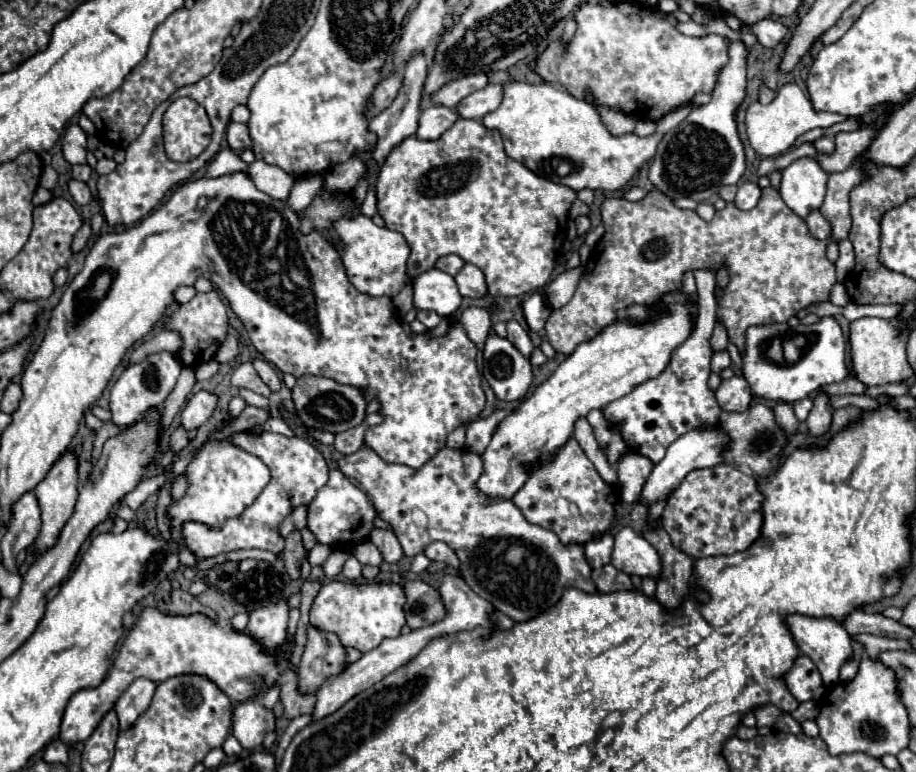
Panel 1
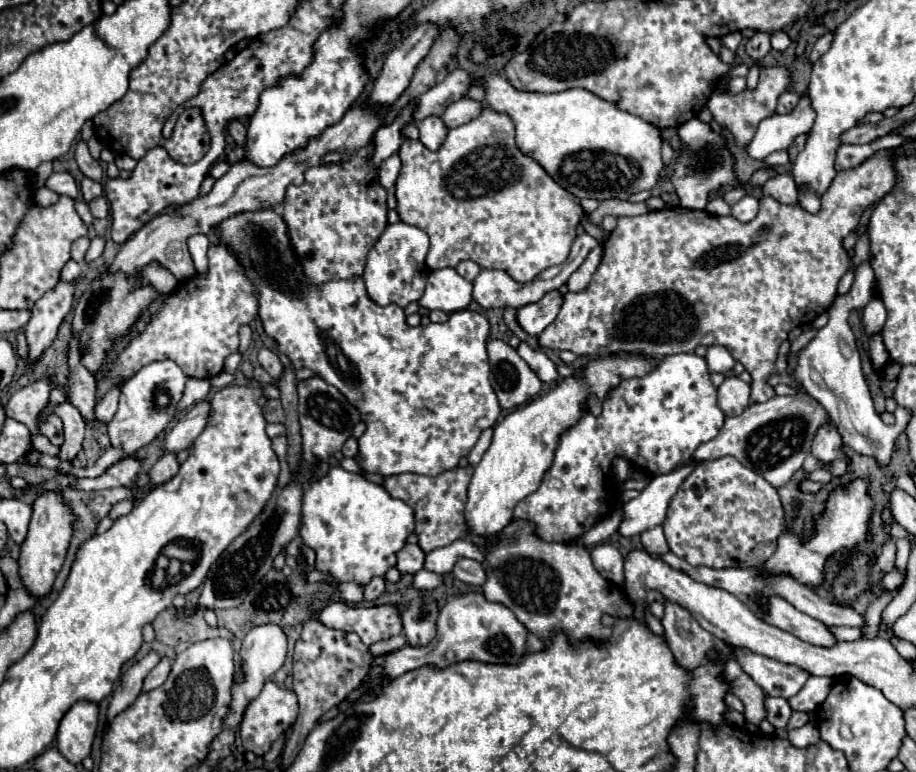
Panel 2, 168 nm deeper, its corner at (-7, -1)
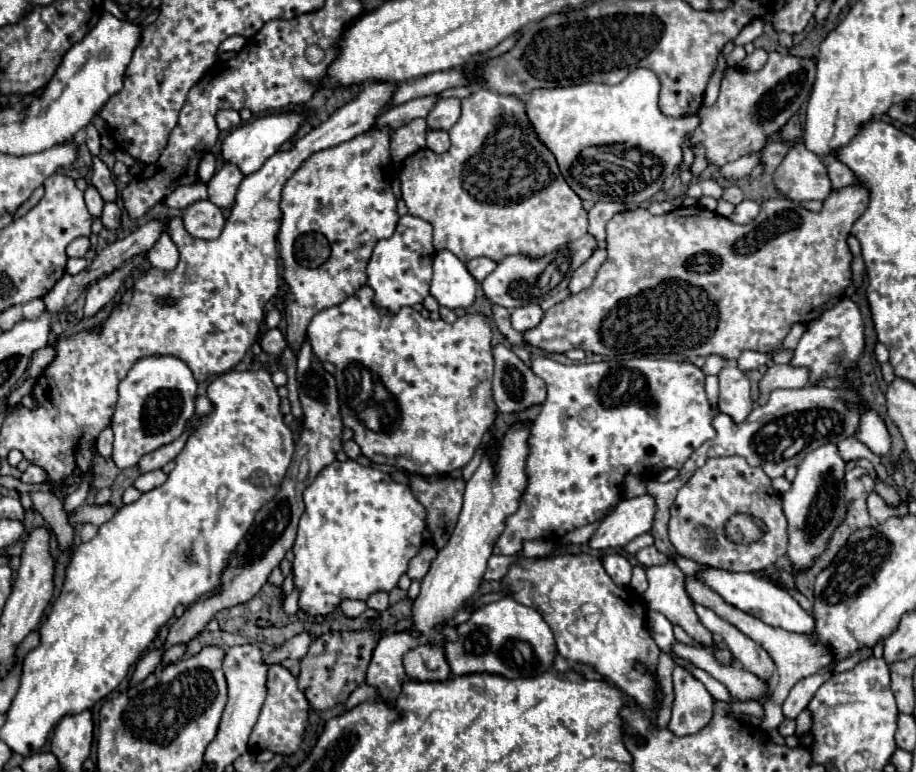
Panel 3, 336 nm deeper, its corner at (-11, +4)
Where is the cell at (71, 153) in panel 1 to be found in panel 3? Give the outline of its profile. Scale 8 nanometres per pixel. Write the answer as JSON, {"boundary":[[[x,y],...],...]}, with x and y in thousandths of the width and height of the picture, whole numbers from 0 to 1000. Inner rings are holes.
{"boundary":[[[103,202],[103,225],[100,225],[100,241],[109,249],[114,262],[127,262],[129,259],[129,244],[124,225],[118,220],[118,215]]]}

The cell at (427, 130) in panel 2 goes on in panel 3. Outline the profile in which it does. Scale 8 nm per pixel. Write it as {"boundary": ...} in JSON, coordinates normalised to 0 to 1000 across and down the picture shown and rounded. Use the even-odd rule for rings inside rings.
{"boundary":[[[469,168],[469,171],[465,174],[465,187],[467,187],[467,192],[469,192],[472,197],[485,199],[485,197],[489,197],[489,192],[491,192],[491,179],[489,179],[489,174],[487,174],[485,168]]]}

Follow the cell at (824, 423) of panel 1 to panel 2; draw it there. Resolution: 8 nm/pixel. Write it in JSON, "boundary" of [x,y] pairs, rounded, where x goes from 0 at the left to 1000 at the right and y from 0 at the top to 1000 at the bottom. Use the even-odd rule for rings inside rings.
{"boundary":[[[904,545],[889,563],[886,589],[897,600],[906,600],[906,597],[915,595],[917,582],[919,582],[919,566],[917,566],[913,551],[908,545]]]}

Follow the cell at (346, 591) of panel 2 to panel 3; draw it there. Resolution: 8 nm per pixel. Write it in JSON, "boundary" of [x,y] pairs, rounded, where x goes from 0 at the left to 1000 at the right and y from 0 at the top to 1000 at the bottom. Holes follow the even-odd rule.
{"boundary":[[[373,780],[371,788],[378,801],[391,801],[400,790],[400,782],[397,780]]]}

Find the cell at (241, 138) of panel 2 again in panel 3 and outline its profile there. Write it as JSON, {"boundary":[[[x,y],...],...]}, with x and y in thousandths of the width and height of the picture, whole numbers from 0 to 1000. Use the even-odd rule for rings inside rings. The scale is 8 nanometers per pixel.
{"boundary":[[[240,142],[236,148],[236,161],[240,168],[253,168],[258,163],[262,163],[262,148],[258,142]]]}

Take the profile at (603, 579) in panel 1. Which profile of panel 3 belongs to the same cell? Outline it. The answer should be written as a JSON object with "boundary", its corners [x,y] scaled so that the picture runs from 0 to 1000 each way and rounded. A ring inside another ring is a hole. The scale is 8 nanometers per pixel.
{"boundary":[[[742,832],[736,834],[736,845],[740,850],[753,855],[762,865],[771,868],[784,883],[788,883],[795,891],[795,896],[799,899],[799,904],[834,909],[834,904],[838,899],[838,889],[828,876],[823,876],[821,870],[812,868],[808,860],[806,863],[790,860],[775,842],[749,837],[749,834],[742,834]]]}

